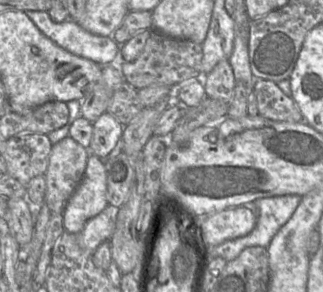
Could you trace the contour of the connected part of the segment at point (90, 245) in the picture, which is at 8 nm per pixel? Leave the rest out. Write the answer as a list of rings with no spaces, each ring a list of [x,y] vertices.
[[[108,205],[100,214],[91,218],[79,233],[81,246],[90,252],[103,242],[109,241],[114,229],[118,208]]]

